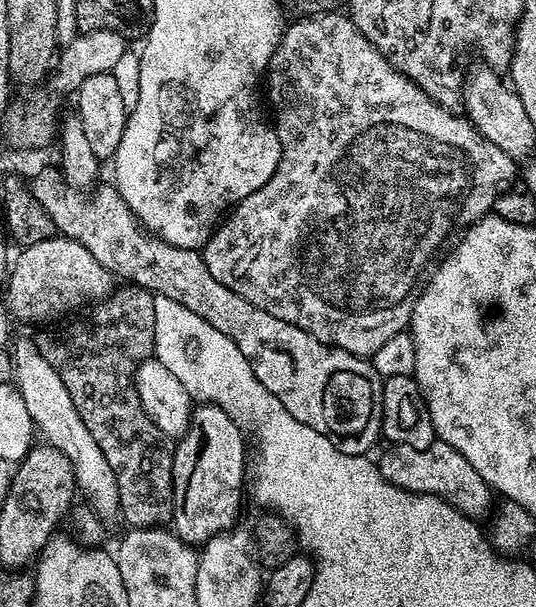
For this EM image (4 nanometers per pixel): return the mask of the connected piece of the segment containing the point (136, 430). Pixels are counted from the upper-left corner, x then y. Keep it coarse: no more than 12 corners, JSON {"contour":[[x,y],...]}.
{"contour":[[125,284],[36,343],[133,528],[173,517],[174,443],[143,412],[155,298]]}

